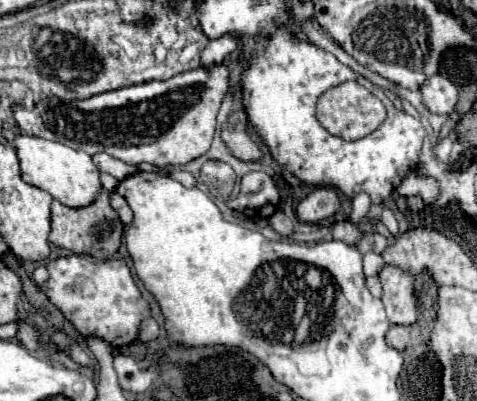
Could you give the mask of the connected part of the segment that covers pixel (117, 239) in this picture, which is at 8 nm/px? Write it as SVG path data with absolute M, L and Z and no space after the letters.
M101 189L97 199L91 205L85 207L67 207L63 203L53 201L51 203L51 233L49 233L49 241L71 249L73 253L87 253L95 259L107 259L111 257L119 245L121 245L121 237L123 237L123 223L119 219L119 215L113 211L113 207L109 205L109 191Z

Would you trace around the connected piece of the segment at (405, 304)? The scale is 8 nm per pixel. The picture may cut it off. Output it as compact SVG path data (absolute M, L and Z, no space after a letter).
M385 265L379 273L383 295L381 301L387 311L387 319L393 325L413 325L419 321L419 303L415 293L415 277L401 268Z

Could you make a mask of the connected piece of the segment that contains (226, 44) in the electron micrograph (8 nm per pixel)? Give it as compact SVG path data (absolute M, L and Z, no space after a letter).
M225 35L223 39L209 41L209 45L201 51L201 67L211 69L211 67L219 65L225 59L225 55L235 51L235 47L237 47L237 39L233 39L229 35Z

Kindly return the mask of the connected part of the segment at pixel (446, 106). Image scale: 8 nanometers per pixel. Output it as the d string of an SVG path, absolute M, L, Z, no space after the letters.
M435 75L431 79L427 79L423 85L421 85L421 93L423 93L423 103L425 107L431 111L431 113L453 113L455 105L457 105L457 87L441 77L441 75Z

